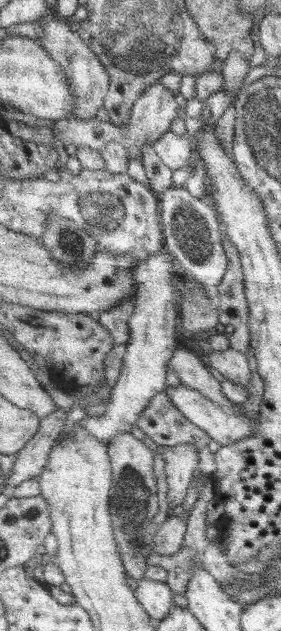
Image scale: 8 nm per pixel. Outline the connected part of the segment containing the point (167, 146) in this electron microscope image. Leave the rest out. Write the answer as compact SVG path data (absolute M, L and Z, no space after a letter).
M169 130L152 147L172 171L187 168L195 158L194 139L187 134L177 135Z

